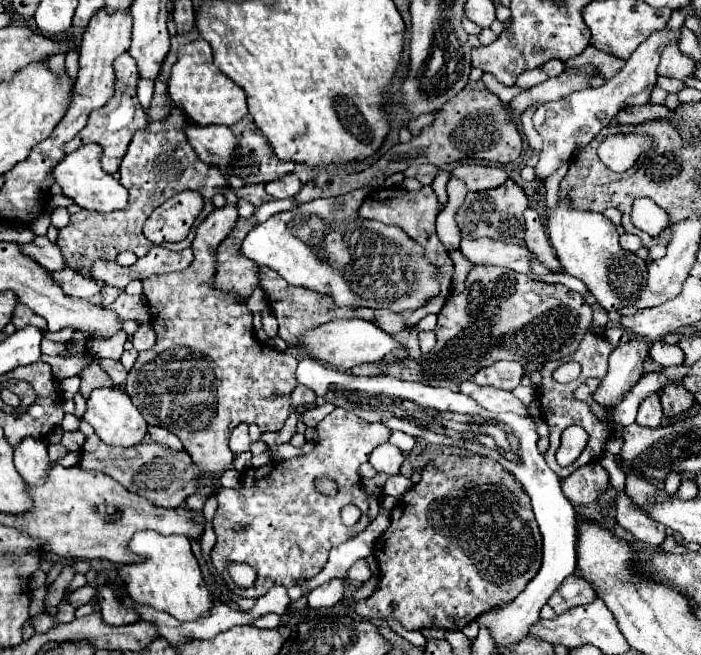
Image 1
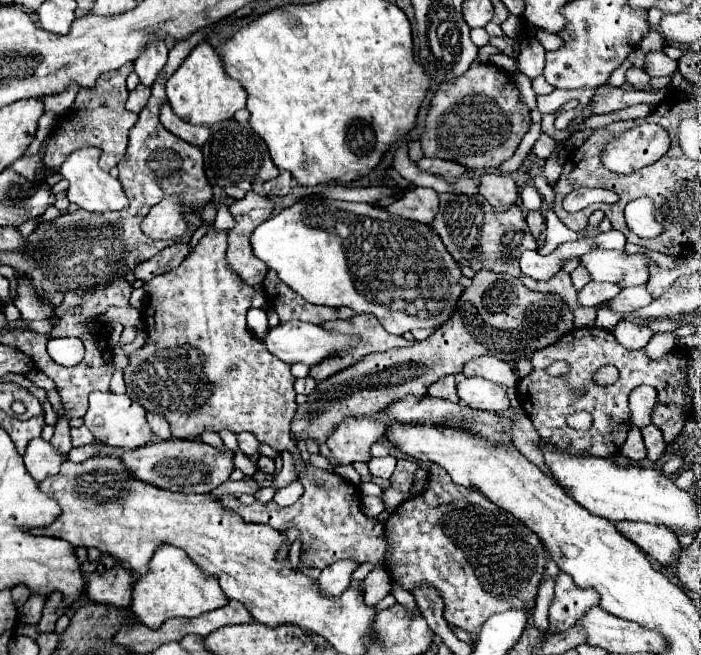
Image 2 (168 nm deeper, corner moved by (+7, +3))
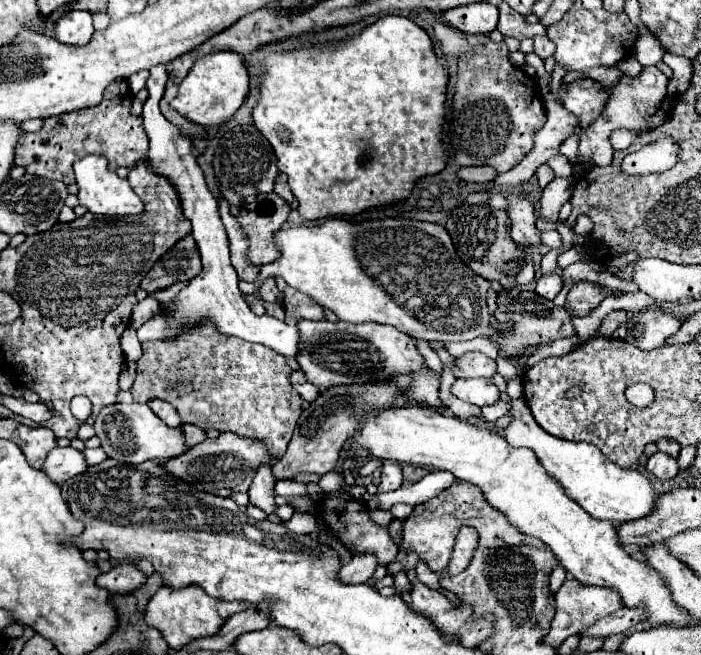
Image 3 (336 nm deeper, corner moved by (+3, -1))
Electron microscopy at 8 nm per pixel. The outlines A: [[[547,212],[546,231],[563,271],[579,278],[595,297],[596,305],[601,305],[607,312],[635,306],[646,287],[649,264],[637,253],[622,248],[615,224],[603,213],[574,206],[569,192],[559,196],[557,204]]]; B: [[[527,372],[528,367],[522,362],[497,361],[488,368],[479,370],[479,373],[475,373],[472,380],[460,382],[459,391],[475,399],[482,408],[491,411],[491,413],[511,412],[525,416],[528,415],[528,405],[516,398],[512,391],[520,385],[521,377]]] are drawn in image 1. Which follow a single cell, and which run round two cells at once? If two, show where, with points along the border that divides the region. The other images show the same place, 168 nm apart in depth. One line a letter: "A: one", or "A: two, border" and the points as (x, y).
A: one
B: two, border (472, 379), (476, 385), (492, 385), (511, 391)

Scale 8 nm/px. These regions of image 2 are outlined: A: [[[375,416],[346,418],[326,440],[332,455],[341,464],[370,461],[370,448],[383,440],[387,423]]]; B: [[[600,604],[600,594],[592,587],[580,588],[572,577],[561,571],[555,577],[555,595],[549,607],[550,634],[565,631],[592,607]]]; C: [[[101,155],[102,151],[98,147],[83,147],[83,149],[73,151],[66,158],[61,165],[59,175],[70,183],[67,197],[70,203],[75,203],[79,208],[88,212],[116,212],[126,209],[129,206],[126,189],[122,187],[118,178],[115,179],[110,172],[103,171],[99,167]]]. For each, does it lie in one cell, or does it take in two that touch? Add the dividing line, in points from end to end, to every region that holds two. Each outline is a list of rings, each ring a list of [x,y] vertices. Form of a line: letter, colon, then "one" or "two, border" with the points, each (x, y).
A: one
B: one
C: one

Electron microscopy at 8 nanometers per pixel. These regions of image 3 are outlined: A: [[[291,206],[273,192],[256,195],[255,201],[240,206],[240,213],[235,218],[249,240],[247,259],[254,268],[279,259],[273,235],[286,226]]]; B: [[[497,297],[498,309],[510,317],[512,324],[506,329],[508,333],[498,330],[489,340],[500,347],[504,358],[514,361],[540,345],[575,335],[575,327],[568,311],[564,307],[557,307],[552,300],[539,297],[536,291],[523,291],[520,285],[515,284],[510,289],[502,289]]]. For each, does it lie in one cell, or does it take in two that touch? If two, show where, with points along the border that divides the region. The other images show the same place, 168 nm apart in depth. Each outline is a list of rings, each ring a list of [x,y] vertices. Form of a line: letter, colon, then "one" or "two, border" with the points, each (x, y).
A: one
B: one

